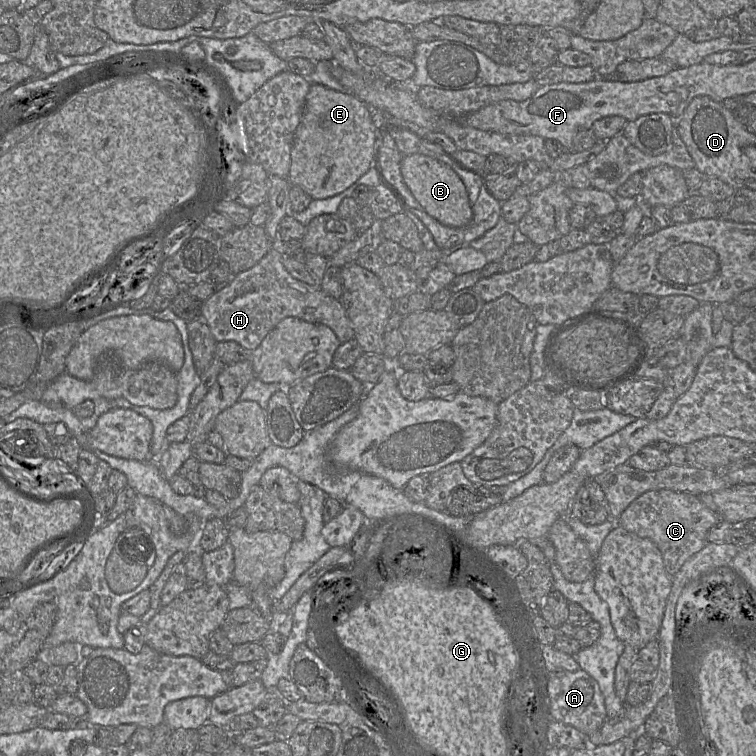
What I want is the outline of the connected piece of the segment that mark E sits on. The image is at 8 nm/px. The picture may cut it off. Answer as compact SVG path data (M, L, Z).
M312 83L291 148L291 185L301 187L313 199L329 198L346 190L374 164L375 152L379 151L384 135L379 131L378 124L373 109L354 95Z

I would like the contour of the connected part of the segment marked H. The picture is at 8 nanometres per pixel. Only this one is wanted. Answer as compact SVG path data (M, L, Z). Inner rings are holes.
M273 246L255 266L233 275L227 286L202 302L200 317L208 325L216 342L235 341L252 352L266 335L286 317L295 317L310 323L326 325L335 333L340 343L354 338L352 323L341 301L324 293L320 286L310 286L293 278L285 269L282 257L283 253L279 246Z

